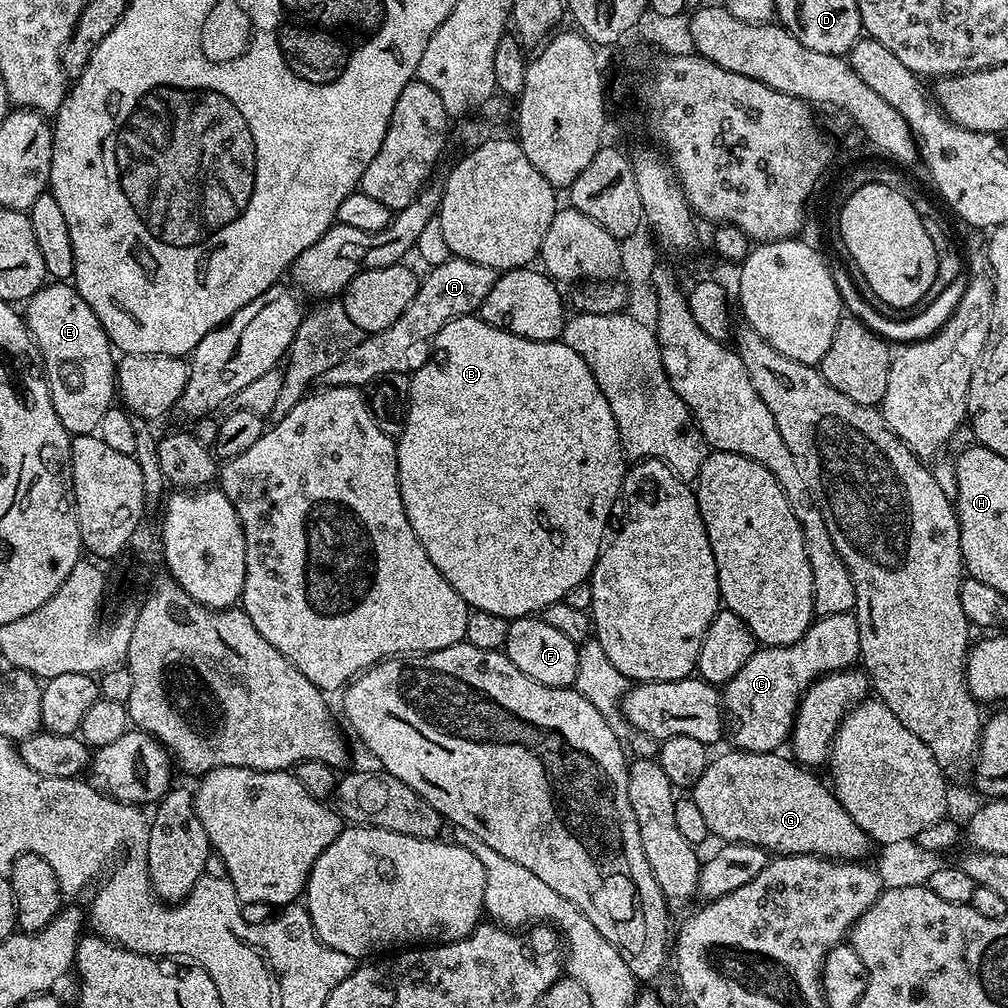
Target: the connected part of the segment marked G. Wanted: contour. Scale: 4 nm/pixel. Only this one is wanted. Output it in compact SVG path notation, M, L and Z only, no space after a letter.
M731 750L732 752L724 752L720 757L709 759L706 770L702 774L702 778L698 778L698 782L693 784L690 789L690 798L698 806L698 810L702 813L702 818L706 818L706 826L709 833L713 837L721 836L719 839L724 842L739 842L742 844L756 844L758 847L767 850L772 854L783 854L786 856L797 856L798 854L806 854L811 852L813 856L826 856L837 860L855 860L863 857L863 852L870 845L870 837L858 827L850 818L850 814L846 814L846 810L838 802L836 793L832 791L827 783L824 784L815 776L815 771L809 770L805 765L797 762L795 759L780 756L779 751L774 752L741 752L739 750Z

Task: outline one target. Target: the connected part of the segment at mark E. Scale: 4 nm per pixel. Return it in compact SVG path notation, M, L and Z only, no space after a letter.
M48 282L38 289L26 301L26 323L31 332L36 348L44 365L44 376L48 380L48 389L52 392L54 410L62 422L62 426L72 436L86 436L95 433L98 422L102 422L102 414L113 407L113 398L117 395L116 383L117 357L114 355L111 340L108 339L102 322L98 322L98 314L90 310L86 298L68 282Z

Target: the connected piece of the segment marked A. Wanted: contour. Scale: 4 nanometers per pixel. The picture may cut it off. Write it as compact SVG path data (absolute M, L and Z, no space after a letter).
M455 258L442 262L433 267L428 277L420 280L420 289L414 294L410 306L394 318L386 330L365 335L338 362L338 366L330 366L322 377L325 385L334 388L355 388L357 386L371 385L373 380L386 374L402 372L405 374L419 370L428 361L432 339L450 322L459 316L473 315L479 309L480 303L490 294L490 286L494 286L498 272L490 266L478 266L478 262L457 260Z

